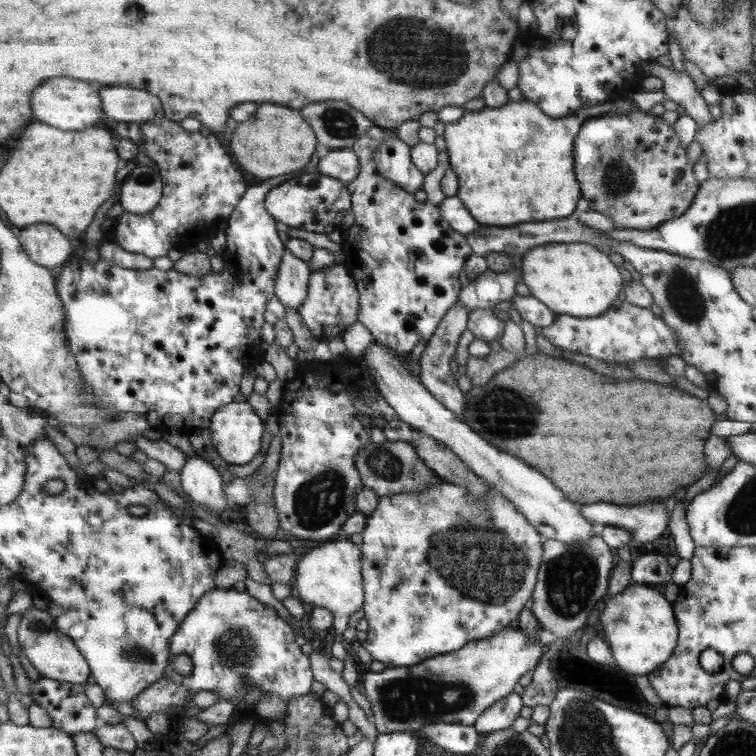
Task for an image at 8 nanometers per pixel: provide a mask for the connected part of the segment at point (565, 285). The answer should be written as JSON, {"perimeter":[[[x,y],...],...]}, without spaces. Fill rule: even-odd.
{"perimeter":[[[590,243],[546,244],[525,252],[521,260],[521,281],[530,289],[530,295],[552,312],[594,318],[612,307],[618,298],[624,280],[606,253]]]}

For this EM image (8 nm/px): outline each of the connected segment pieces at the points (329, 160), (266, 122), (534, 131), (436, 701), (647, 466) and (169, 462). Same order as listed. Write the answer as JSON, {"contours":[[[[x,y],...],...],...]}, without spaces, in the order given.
{"contours":[[[[352,149],[332,150],[318,162],[317,170],[322,175],[337,178],[340,182],[348,185],[358,177],[358,158]]],[[[264,103],[258,106],[254,118],[240,124],[227,150],[240,168],[258,176],[271,179],[305,168],[316,150],[316,136],[298,110]]],[[[622,98],[610,100],[602,103],[601,105],[584,107],[578,109],[578,113],[569,117],[554,118],[547,115],[536,103],[528,100],[520,102],[509,101],[508,104],[500,106],[500,108],[484,107],[482,110],[476,112],[465,111],[464,116],[454,124],[445,126],[444,139],[446,142],[447,154],[449,159],[449,166],[458,177],[458,191],[456,196],[462,200],[462,203],[471,216],[482,226],[512,226],[512,224],[522,224],[522,222],[544,222],[544,220],[554,220],[554,218],[566,218],[576,210],[576,202],[580,200],[580,188],[578,186],[576,174],[574,173],[574,158],[573,146],[576,135],[581,132],[582,122],[584,120],[597,117],[600,115],[614,115],[614,113],[628,113],[628,111],[642,111],[631,99]]],[[[518,625],[515,627],[508,627],[502,631],[500,634],[496,634],[491,638],[482,639],[481,641],[473,641],[464,646],[461,650],[457,652],[448,653],[448,654],[440,654],[435,656],[434,658],[430,658],[430,660],[425,661],[424,663],[408,666],[408,667],[395,667],[395,668],[387,668],[382,672],[366,672],[366,674],[361,674],[359,676],[359,681],[362,682],[362,686],[364,686],[364,692],[366,692],[366,697],[368,701],[372,704],[372,714],[374,714],[375,727],[380,734],[390,734],[390,733],[411,733],[413,735],[420,735],[422,732],[422,727],[430,724],[437,724],[438,722],[444,722],[445,724],[462,724],[464,726],[472,726],[477,722],[477,719],[481,717],[486,710],[490,709],[496,702],[502,701],[502,698],[509,697],[509,694],[512,694],[513,687],[516,683],[519,682],[520,678],[524,676],[527,672],[530,672],[536,668],[536,666],[541,662],[541,657],[545,654],[545,649],[547,648],[547,644],[540,639],[540,631],[539,628],[538,638],[529,638],[527,634],[525,634],[522,629],[519,628]]],[[[543,352],[531,355],[522,354],[508,368],[494,374],[488,384],[473,386],[466,392],[466,408],[460,418],[469,423],[470,427],[474,426],[474,430],[478,430],[478,434],[482,434],[482,438],[490,438],[490,443],[498,449],[510,454],[518,454],[518,458],[526,458],[526,462],[530,462],[530,466],[538,466],[538,470],[542,470],[542,474],[550,474],[550,478],[554,478],[554,482],[558,482],[558,486],[562,486],[562,490],[566,490],[566,494],[570,494],[570,498],[574,498],[574,502],[578,502],[578,504],[618,502],[618,506],[638,506],[638,504],[648,504],[648,502],[662,502],[664,498],[675,494],[676,490],[679,491],[682,486],[687,488],[698,481],[706,470],[704,444],[711,436],[714,422],[717,422],[716,414],[710,409],[706,400],[694,398],[694,396],[678,390],[678,386],[662,386],[662,382],[646,382],[646,378],[606,378],[606,374],[598,374],[598,368],[594,372],[594,370],[590,370],[590,366],[578,366],[567,359],[552,357]]],[[[140,435],[135,440],[131,440],[131,442],[138,448],[137,450],[142,450],[148,459],[157,460],[166,465],[168,470],[176,470],[180,473],[182,472],[182,467],[186,465],[186,461],[188,461],[188,456],[184,452],[180,452],[178,447],[172,446],[163,439],[152,441]]]]}

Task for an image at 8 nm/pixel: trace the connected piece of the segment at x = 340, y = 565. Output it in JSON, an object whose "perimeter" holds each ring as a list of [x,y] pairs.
{"perimeter":[[[336,539],[326,541],[320,548],[315,547],[297,556],[292,581],[296,594],[309,607],[322,607],[330,610],[334,615],[333,627],[340,634],[348,628],[350,616],[356,610],[362,609],[362,602],[365,602],[360,558],[362,554],[356,544]]]}

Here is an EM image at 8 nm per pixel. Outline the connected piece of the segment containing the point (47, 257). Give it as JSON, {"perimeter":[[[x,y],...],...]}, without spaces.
{"perimeter":[[[31,225],[22,229],[18,238],[35,263],[51,270],[63,265],[72,256],[72,242],[54,226]]]}

